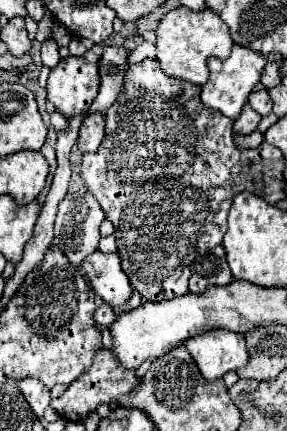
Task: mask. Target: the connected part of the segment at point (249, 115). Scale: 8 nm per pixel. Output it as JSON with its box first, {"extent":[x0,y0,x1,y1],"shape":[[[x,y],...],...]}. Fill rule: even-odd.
{"extent":[234,103,262,135],"shape":[[[246,103],[246,105],[242,107],[240,117],[234,121],[234,133],[242,133],[242,135],[252,133],[252,131],[256,129],[256,125],[258,125],[260,119],[262,119],[262,117],[260,117],[256,111],[252,111],[252,109],[248,107],[248,103]]]}

